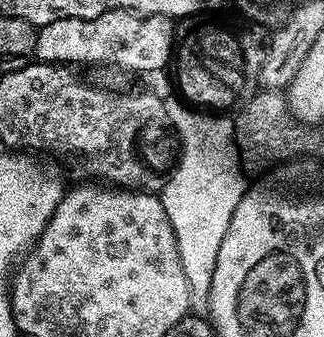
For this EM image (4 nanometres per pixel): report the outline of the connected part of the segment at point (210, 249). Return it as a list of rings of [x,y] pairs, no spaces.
[[[166,98],[164,103],[168,124],[174,132],[176,129],[181,141],[181,155],[178,155],[176,165],[159,196],[175,234],[175,249],[185,273],[185,281],[189,281],[190,314],[203,317],[211,310],[209,293],[213,285],[213,269],[217,269],[217,252],[221,249],[221,241],[225,241],[225,229],[229,229],[229,221],[233,221],[233,213],[249,185],[244,179],[246,176],[239,166],[235,151],[234,120],[225,115],[199,112],[189,108],[180,98],[174,98]]]

